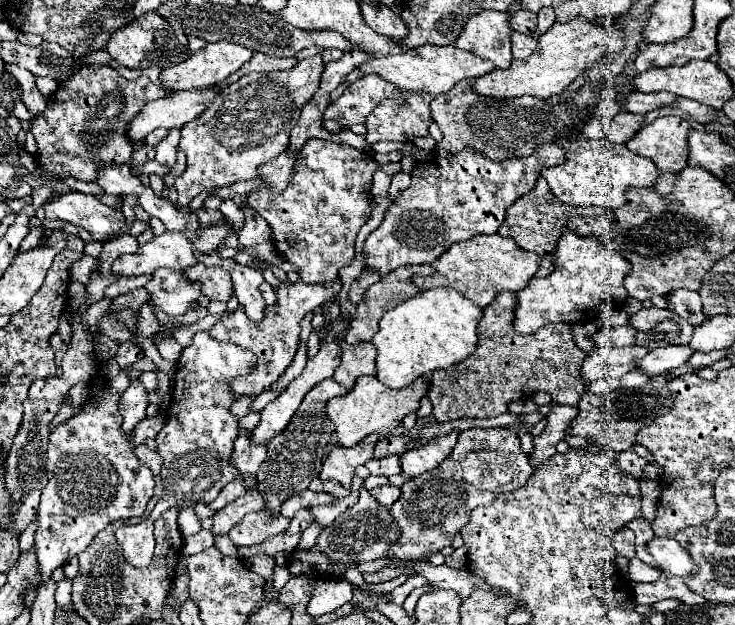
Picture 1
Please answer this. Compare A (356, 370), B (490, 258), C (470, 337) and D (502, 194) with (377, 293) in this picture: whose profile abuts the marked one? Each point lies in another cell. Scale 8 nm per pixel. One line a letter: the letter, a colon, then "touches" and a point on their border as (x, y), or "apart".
A: touches (355, 344)
B: touches (423, 276)
C: touches (392, 308)
D: touches (404, 266)

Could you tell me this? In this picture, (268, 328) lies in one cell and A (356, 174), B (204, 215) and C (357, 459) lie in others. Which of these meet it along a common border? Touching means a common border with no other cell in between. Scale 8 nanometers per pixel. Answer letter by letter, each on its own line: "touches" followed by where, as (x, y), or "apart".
A: touches (318, 282)
B: apart
C: apart

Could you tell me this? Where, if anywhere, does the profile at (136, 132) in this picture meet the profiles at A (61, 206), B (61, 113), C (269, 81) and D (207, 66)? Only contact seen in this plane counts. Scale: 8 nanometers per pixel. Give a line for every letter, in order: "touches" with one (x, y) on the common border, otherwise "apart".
A: apart
B: touches (136, 114)
C: touches (201, 113)
D: touches (195, 89)

